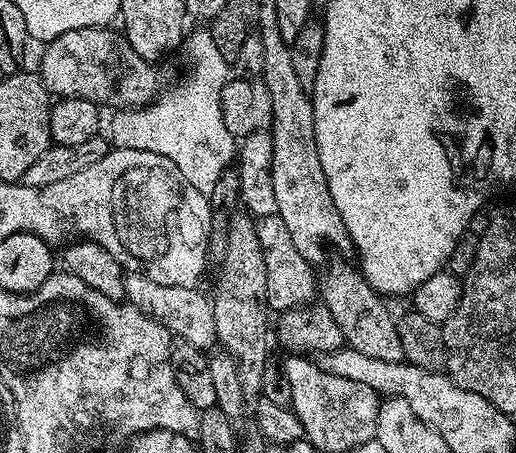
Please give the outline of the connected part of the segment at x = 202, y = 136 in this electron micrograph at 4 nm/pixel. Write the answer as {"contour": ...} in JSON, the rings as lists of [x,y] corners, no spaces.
{"contour":[[[208,29],[189,30],[182,47],[188,50],[188,63],[192,66],[188,76],[177,87],[157,94],[144,107],[117,110],[113,114],[116,116],[112,119],[110,143],[112,147],[157,151],[162,157],[170,157],[170,161],[182,169],[182,177],[186,177],[198,193],[211,196],[214,185],[218,185],[218,177],[233,166],[238,155],[237,140],[230,129],[226,129],[226,121],[222,121],[220,104],[222,89],[230,78],[230,61],[222,57]]]}

